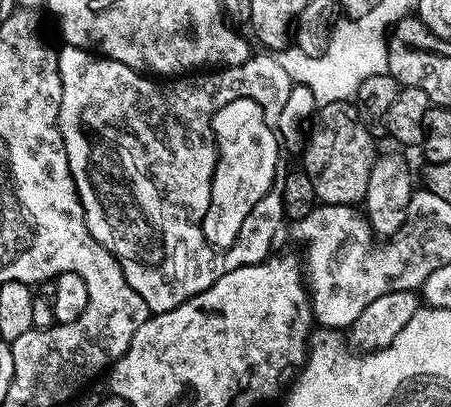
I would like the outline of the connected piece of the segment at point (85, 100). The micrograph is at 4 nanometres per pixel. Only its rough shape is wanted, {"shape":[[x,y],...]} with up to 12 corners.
{"shape":[[64,44],[85,223],[152,314],[272,256],[271,188],[202,233],[215,112],[289,99],[278,56],[152,79]]}

